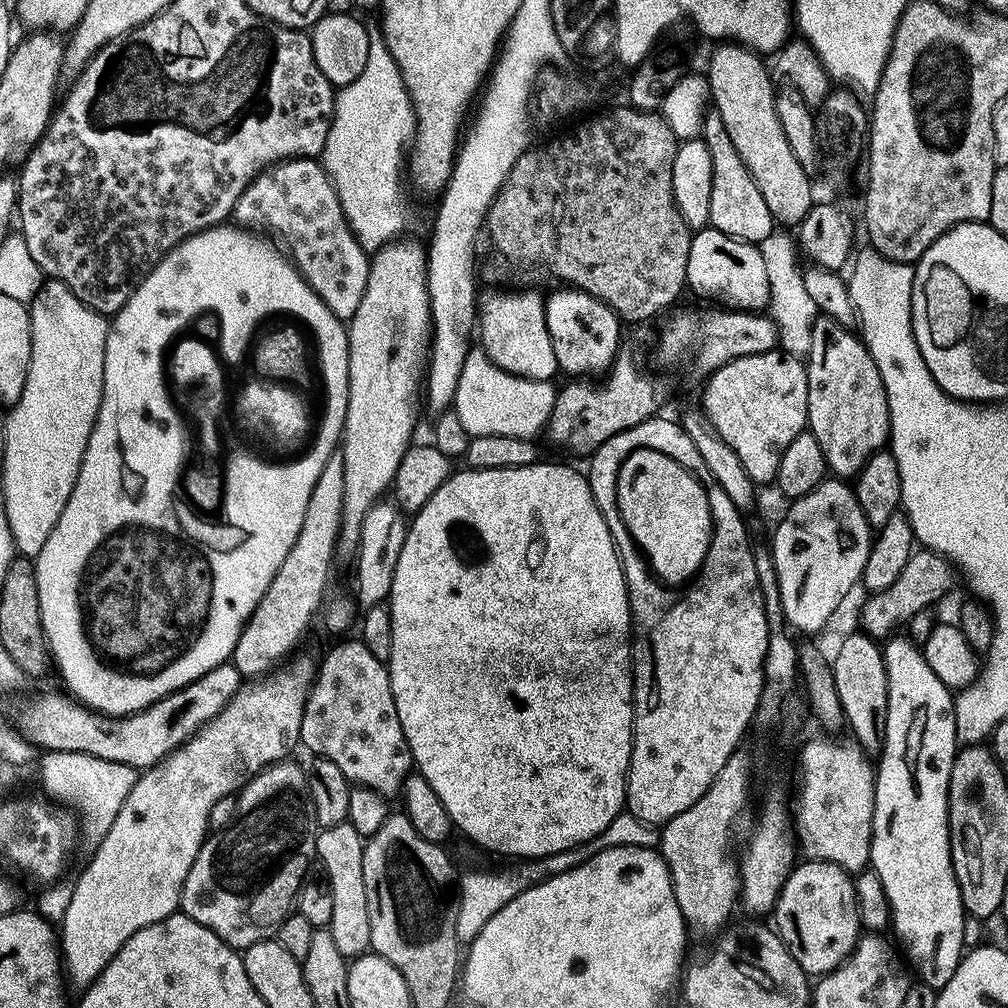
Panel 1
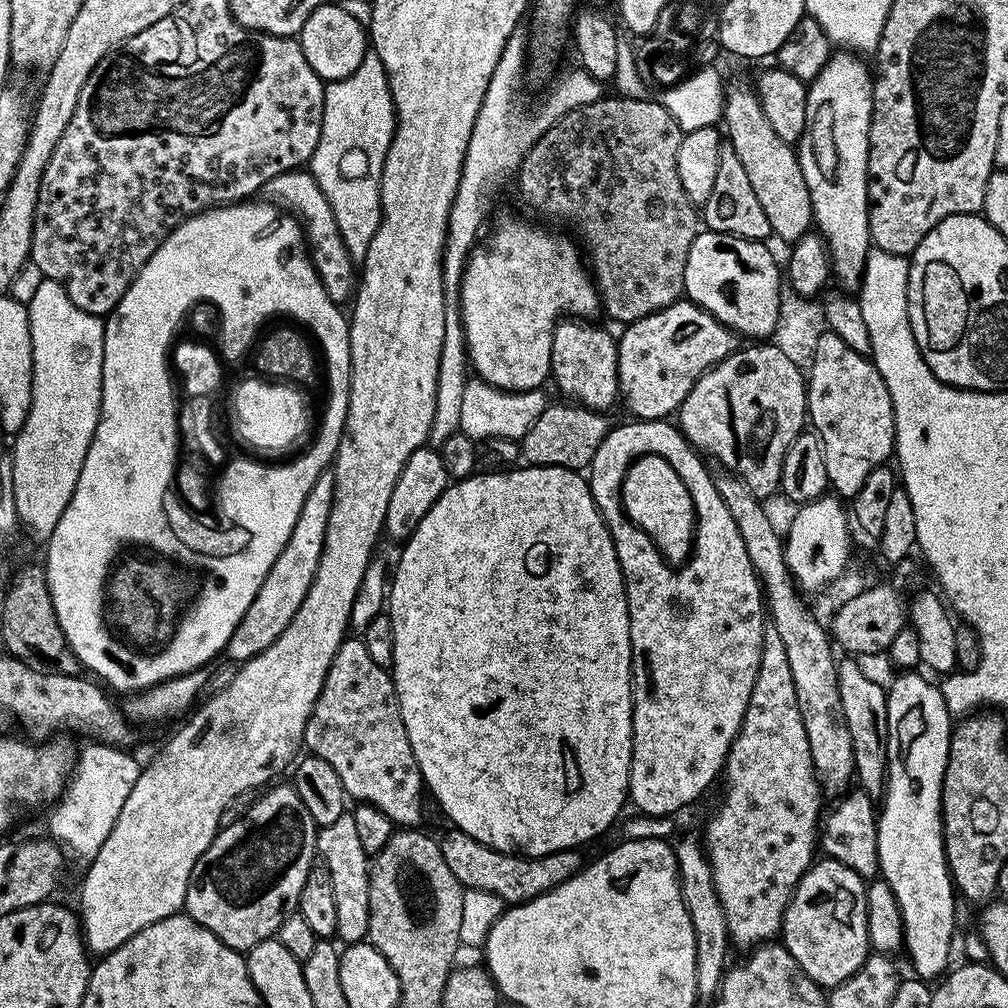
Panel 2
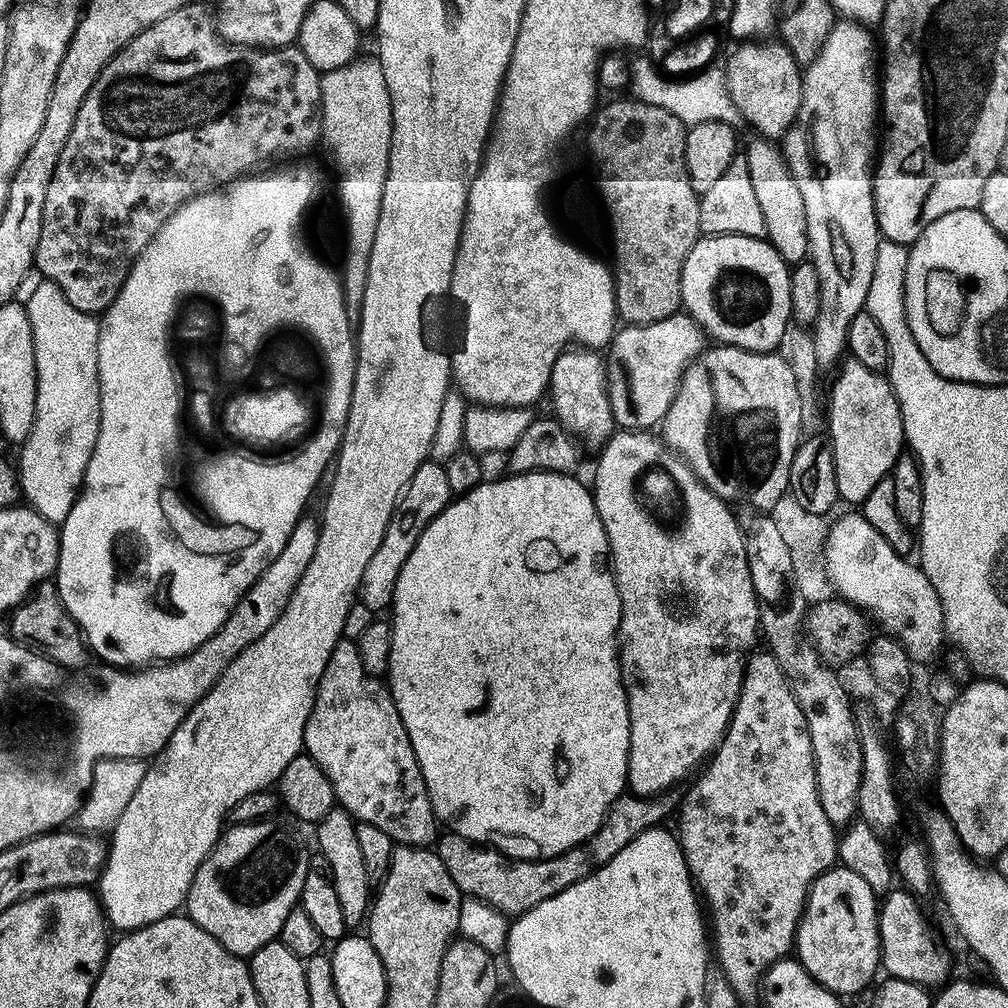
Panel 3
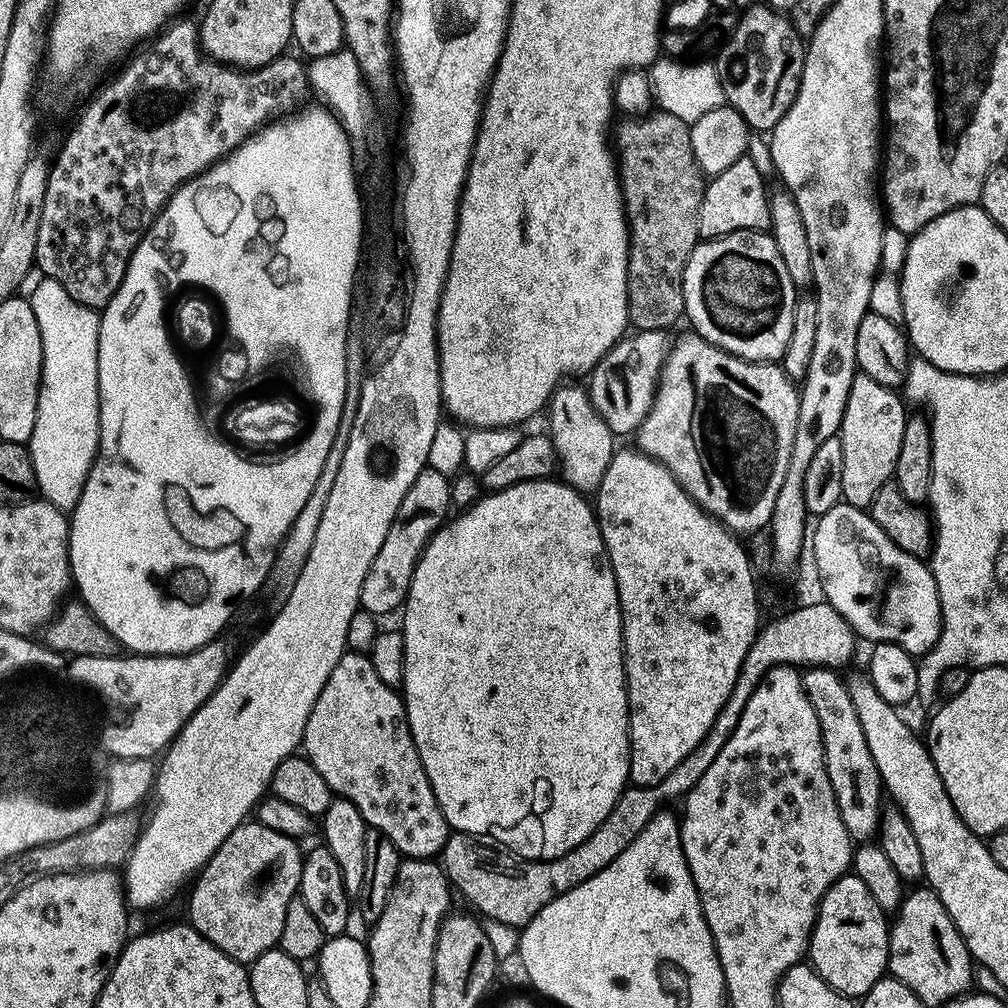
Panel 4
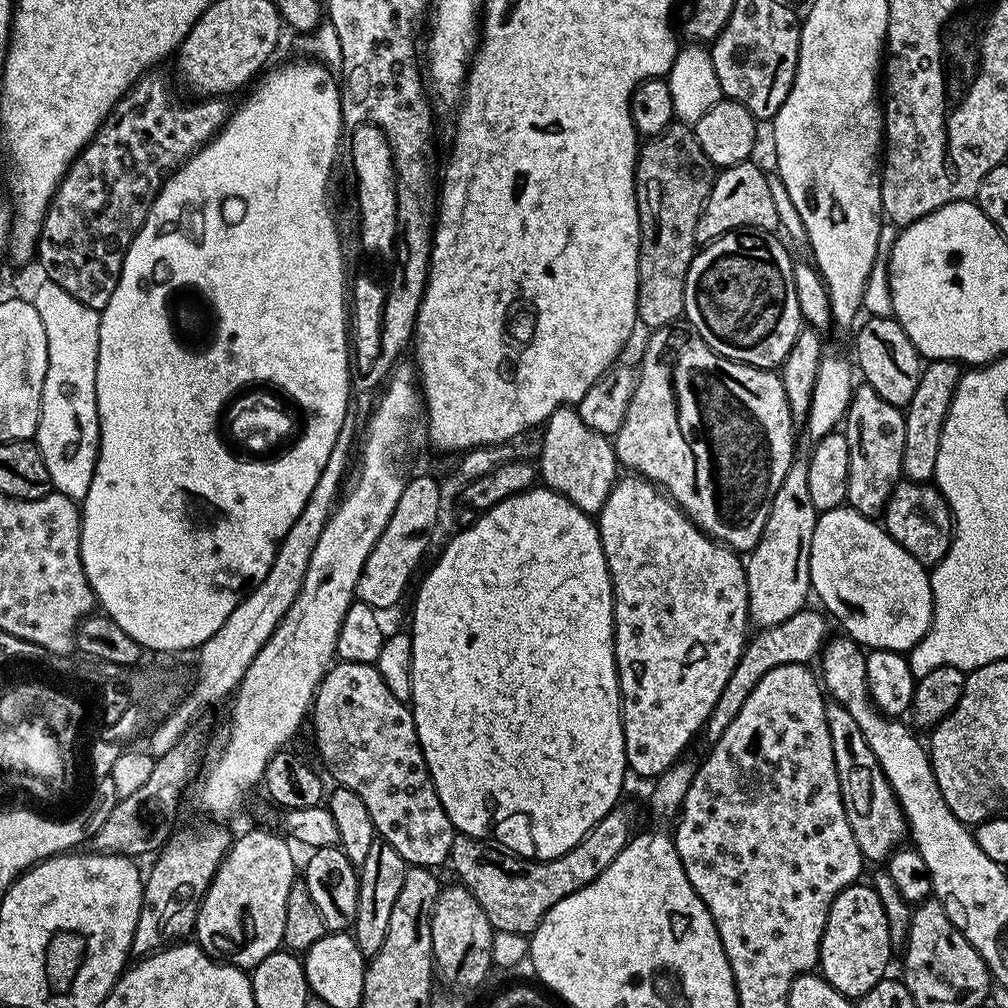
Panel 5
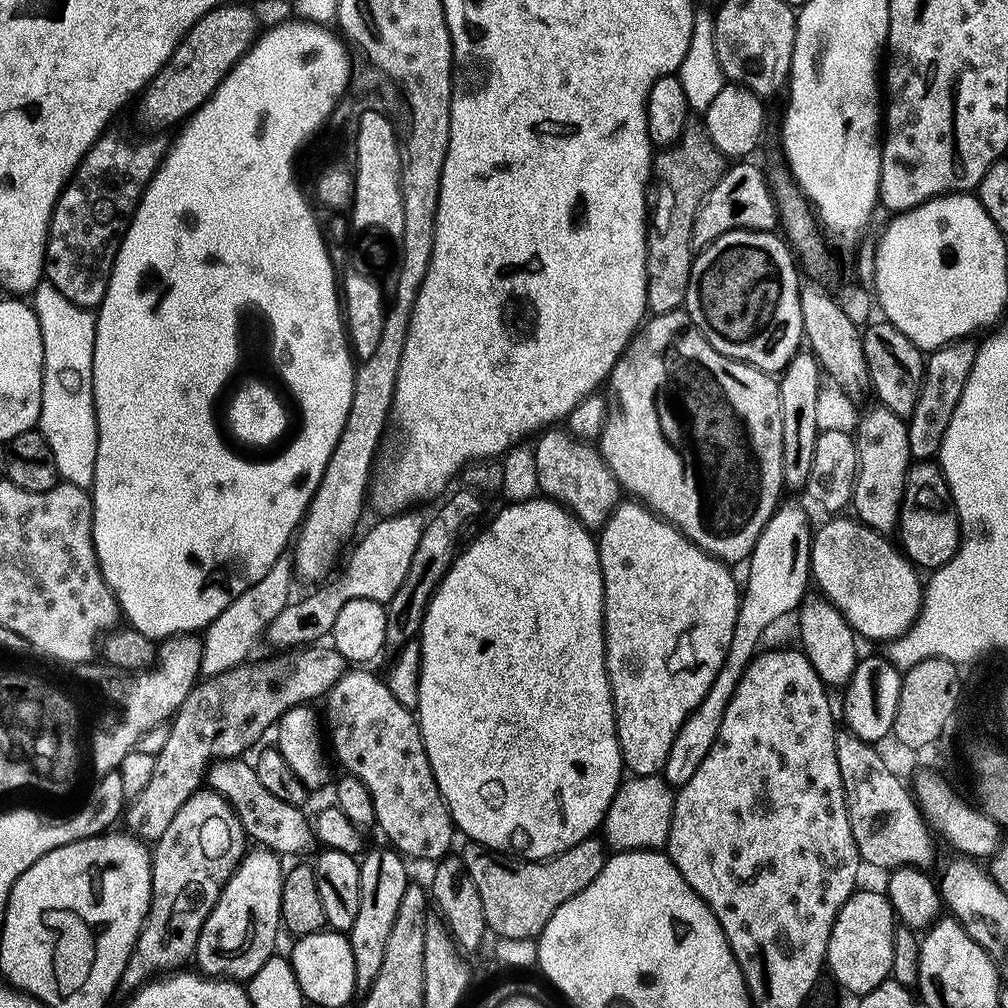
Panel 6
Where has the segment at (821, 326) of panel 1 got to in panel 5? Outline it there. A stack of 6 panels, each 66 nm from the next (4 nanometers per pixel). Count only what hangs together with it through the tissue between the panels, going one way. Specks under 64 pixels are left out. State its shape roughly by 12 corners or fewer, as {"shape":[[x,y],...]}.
{"shape":[[867,382],[842,431],[847,507],[879,517],[901,479],[905,413]]}

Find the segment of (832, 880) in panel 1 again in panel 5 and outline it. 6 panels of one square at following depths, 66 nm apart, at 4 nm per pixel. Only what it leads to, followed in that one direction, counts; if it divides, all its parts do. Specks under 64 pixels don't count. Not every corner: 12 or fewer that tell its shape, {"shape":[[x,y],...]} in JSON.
{"shape":[[871,883],[830,906],[819,971],[859,998],[894,959]]}

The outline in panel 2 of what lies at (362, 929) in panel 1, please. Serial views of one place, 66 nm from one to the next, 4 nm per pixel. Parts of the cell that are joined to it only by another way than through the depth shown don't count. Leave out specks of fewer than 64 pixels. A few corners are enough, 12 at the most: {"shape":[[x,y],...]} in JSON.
{"shape":[[353,813],[317,831],[334,882],[336,936],[361,943],[370,926],[370,856]]}

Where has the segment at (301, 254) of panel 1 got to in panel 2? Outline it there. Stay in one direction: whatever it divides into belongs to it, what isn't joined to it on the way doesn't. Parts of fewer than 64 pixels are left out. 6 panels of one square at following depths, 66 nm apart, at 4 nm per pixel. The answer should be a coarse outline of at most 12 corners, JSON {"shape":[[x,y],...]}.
{"shape":[[310,171],[278,174],[269,201],[306,233],[326,294],[349,299],[358,268]]}

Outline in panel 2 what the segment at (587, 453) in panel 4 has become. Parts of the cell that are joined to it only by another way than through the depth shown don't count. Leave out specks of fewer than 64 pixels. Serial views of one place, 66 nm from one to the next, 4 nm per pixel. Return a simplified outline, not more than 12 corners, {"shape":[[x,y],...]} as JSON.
{"shape":[[580,318],[552,332],[550,376],[603,413],[620,395],[617,337]]}

